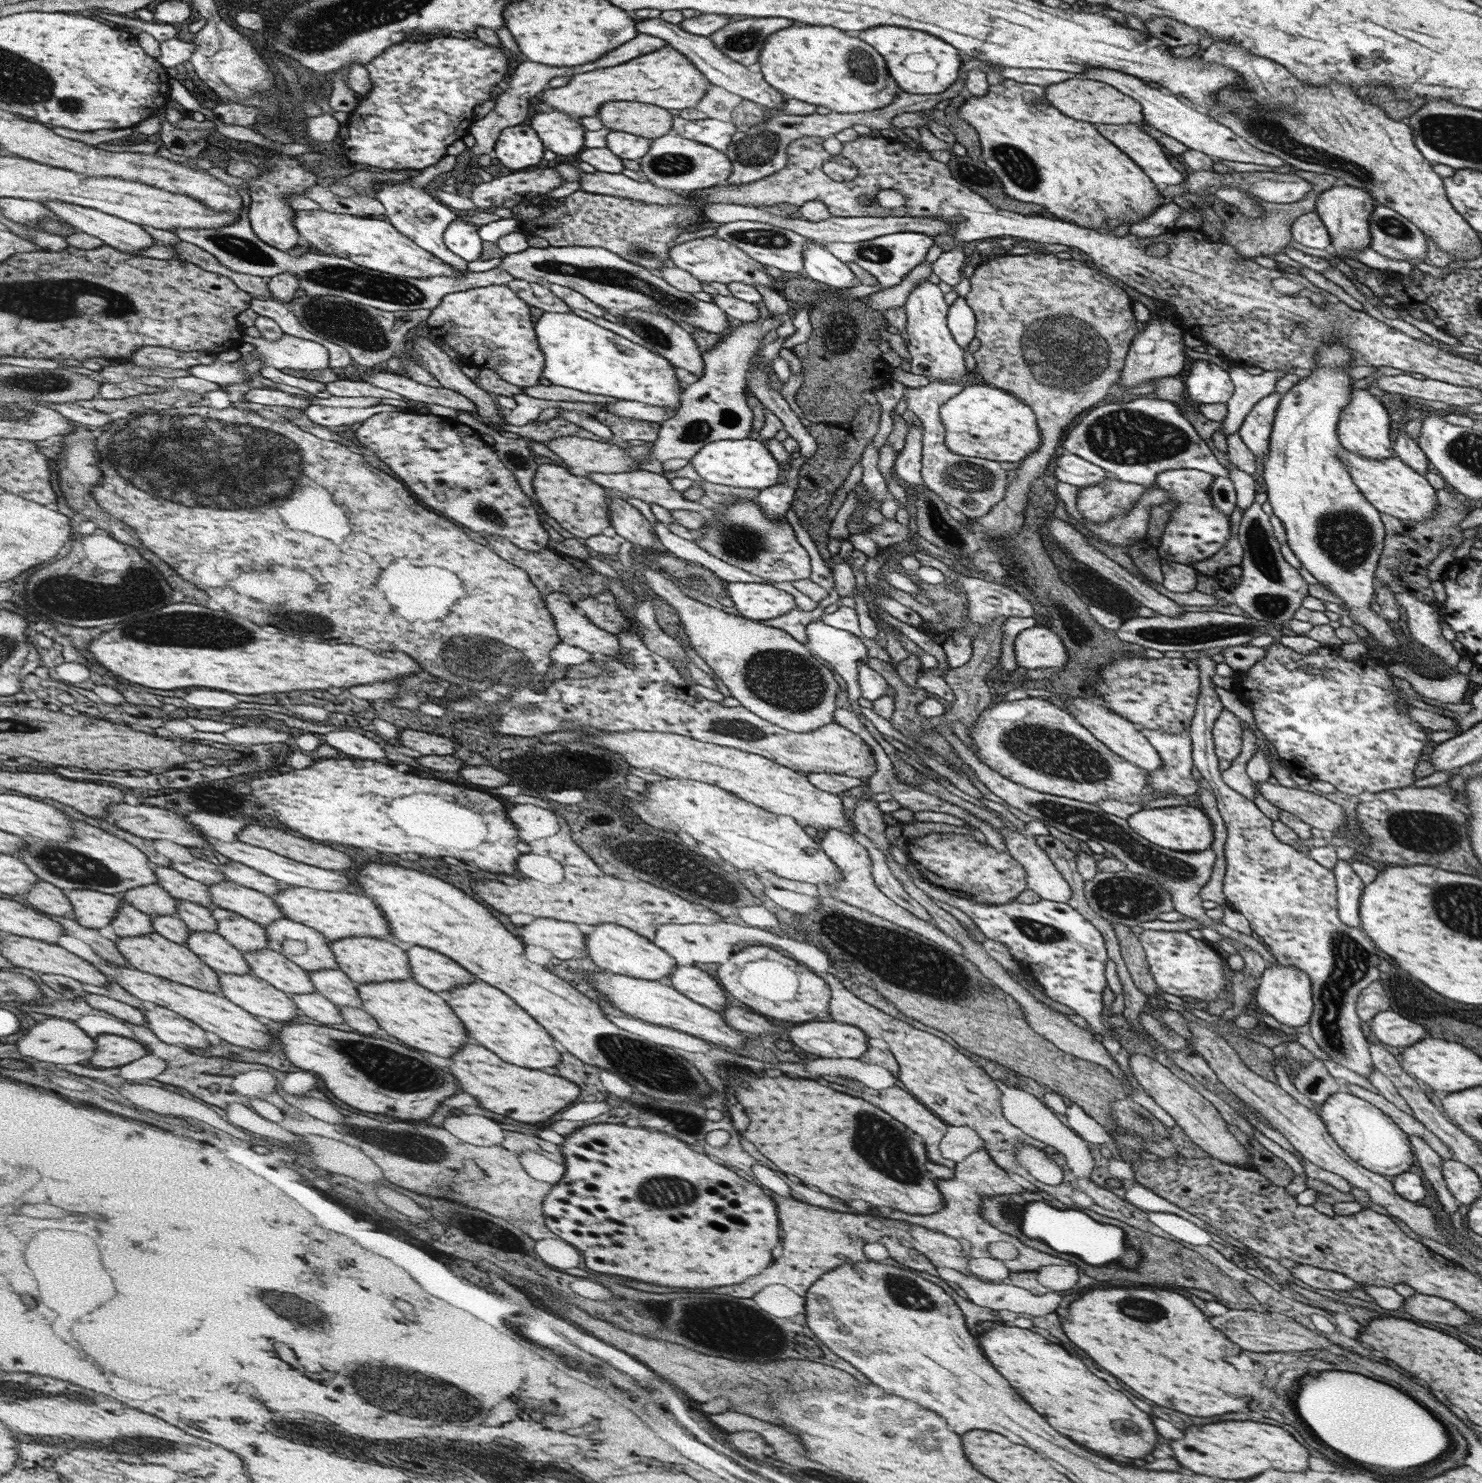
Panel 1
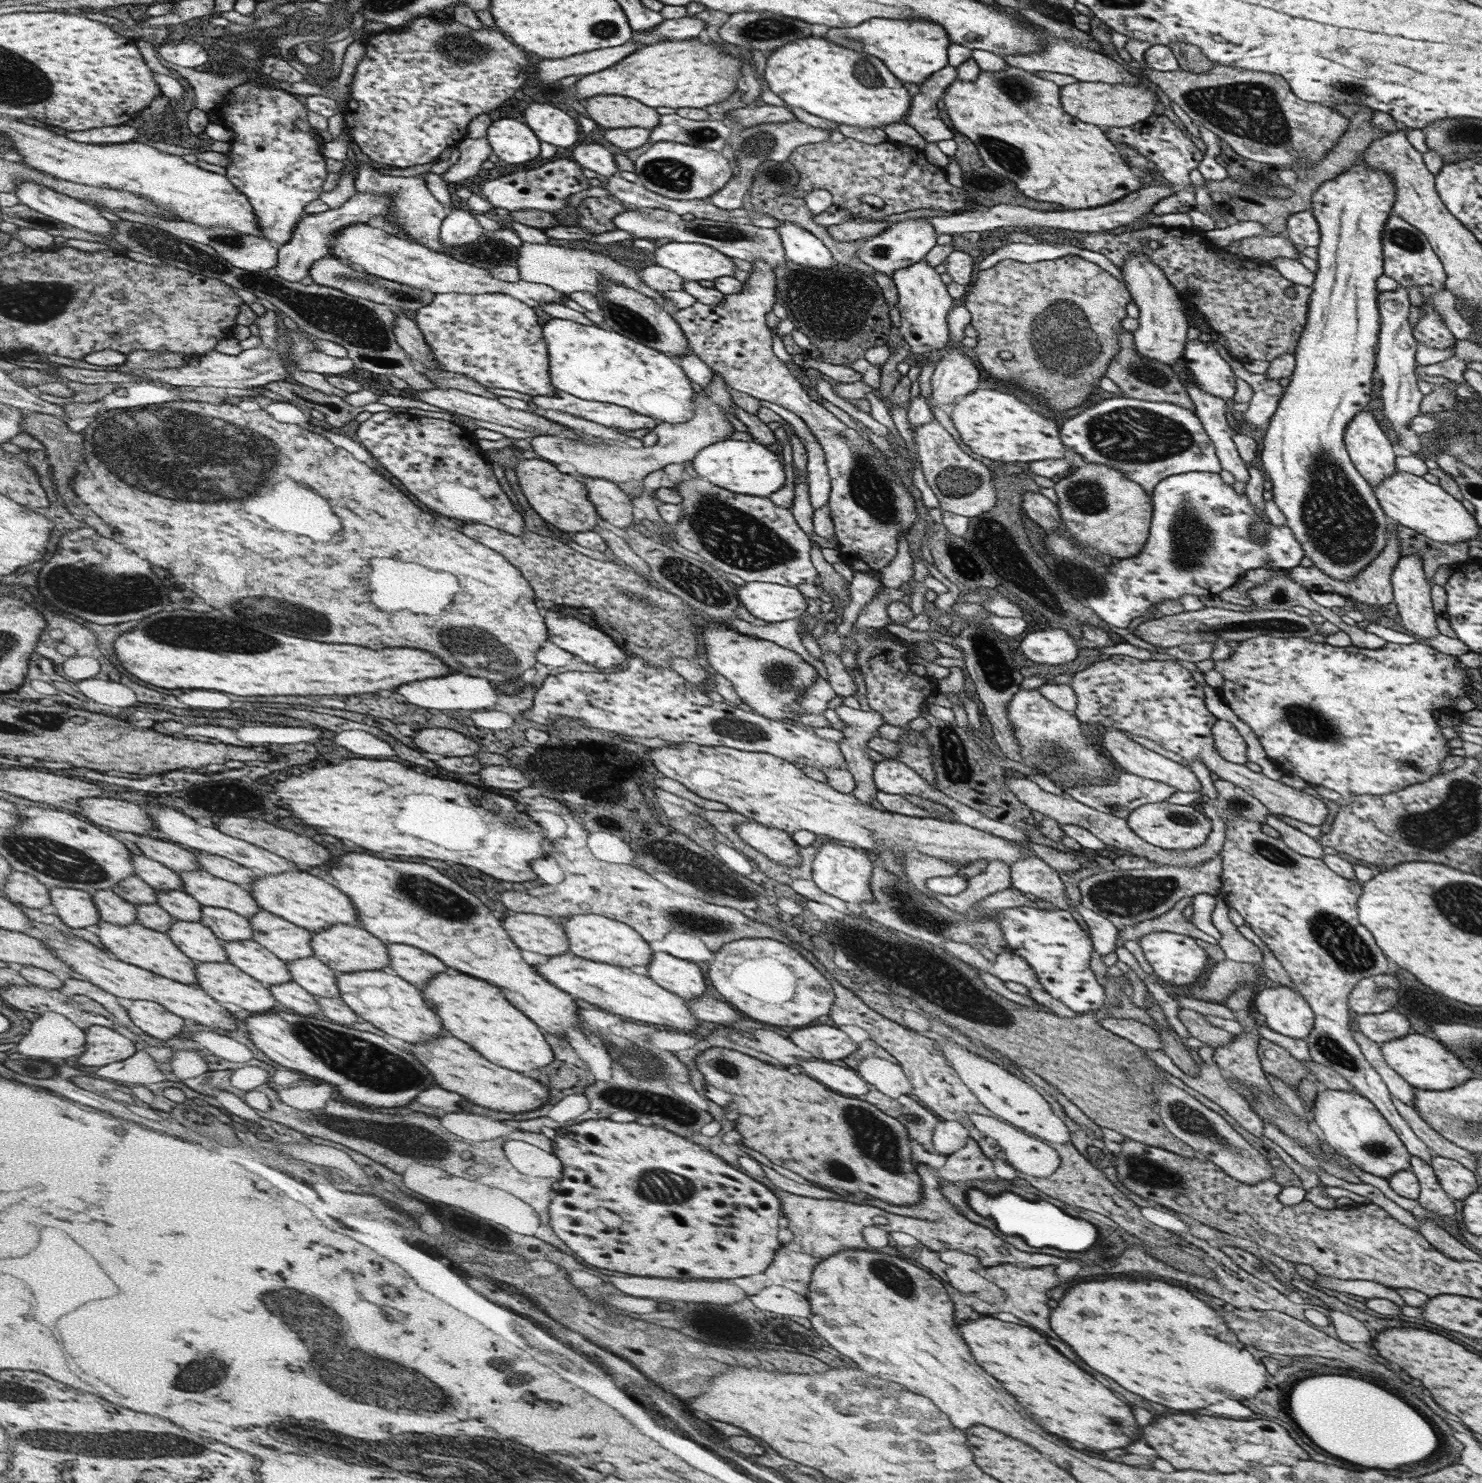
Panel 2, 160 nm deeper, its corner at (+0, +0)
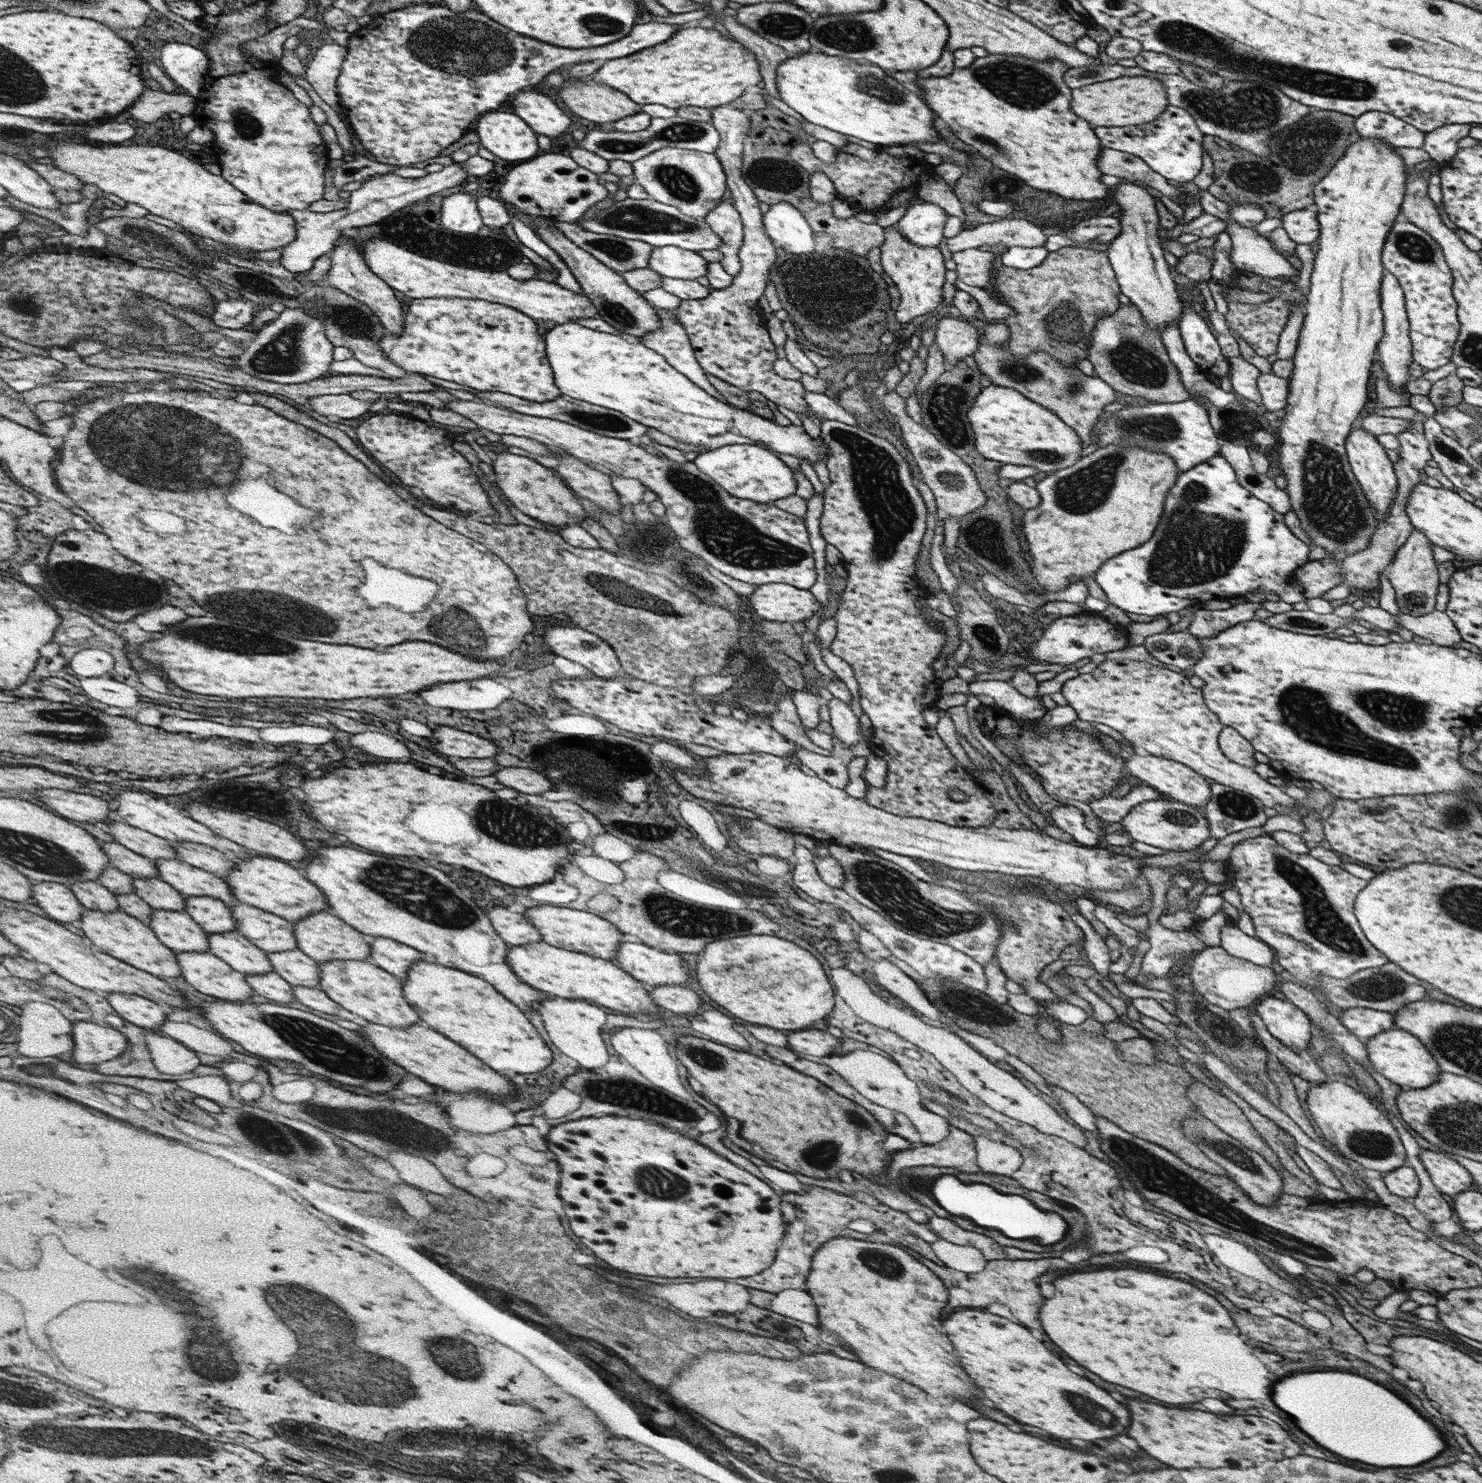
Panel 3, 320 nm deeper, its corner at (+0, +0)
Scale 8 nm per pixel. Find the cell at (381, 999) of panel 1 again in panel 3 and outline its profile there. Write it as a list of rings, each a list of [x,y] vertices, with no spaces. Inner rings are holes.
[[[360,959],[329,960],[319,963],[322,985],[320,988],[336,1004],[361,1016],[366,1021],[382,1023],[384,1026],[404,1028],[418,1022],[416,1012],[403,994],[403,979],[384,971],[378,965]]]

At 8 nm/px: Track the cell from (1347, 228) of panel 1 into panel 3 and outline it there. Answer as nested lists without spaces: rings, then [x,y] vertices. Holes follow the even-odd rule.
[[[1361,137],[1348,146],[1344,156],[1313,190],[1319,208],[1316,214],[1320,242],[1306,292],[1303,327],[1293,357],[1287,405],[1279,414],[1283,423],[1273,434],[1282,444],[1278,446],[1278,463],[1286,481],[1284,490],[1290,498],[1291,510],[1298,516],[1313,547],[1322,546],[1336,560],[1364,550],[1379,525],[1375,510],[1352,473],[1345,444],[1370,397],[1366,388],[1374,371],[1374,350],[1384,334],[1380,287],[1386,270],[1381,258],[1386,237],[1401,212],[1407,175],[1395,147],[1377,138]]]

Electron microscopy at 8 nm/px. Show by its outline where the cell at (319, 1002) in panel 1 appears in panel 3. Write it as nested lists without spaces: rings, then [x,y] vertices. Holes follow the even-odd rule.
[[[276,971],[259,975],[245,975],[245,979],[254,994],[258,994],[258,996],[264,996],[268,1000],[276,1000],[276,1002],[286,1004],[295,1000],[292,992],[293,986]]]

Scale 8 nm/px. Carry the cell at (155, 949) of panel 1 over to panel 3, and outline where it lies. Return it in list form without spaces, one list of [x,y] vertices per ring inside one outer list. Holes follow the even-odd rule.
[[[88,909],[82,917],[81,929],[93,943],[101,948],[104,953],[111,954],[134,967],[164,978],[166,976],[175,978],[181,975],[180,964],[176,958],[176,952],[170,947],[164,946],[155,931],[141,918],[126,913],[124,910],[118,912],[106,912],[103,910]]]

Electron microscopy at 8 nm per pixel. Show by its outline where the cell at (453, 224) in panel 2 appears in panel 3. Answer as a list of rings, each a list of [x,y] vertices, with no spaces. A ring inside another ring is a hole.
[[[454,193],[441,202],[441,222],[444,228],[455,233],[474,234],[483,224],[476,195]]]

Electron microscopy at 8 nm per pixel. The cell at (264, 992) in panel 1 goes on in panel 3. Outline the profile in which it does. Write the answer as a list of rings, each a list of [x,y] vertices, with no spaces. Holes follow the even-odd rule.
[[[176,952],[181,976],[198,992],[215,999],[243,1003],[254,995],[245,974],[209,952]]]

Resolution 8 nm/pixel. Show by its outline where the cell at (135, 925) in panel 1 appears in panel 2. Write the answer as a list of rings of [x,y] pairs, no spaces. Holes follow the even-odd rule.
[[[113,888],[108,890],[98,889],[93,895],[104,921],[122,926],[139,922],[136,905],[120,896]]]

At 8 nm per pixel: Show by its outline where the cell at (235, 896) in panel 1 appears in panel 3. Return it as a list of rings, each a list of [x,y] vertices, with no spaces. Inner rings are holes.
[[[158,859],[154,861],[159,878],[173,886],[185,897],[207,896],[224,901],[229,908],[238,900],[231,893],[231,887],[227,882],[200,867],[192,866],[183,860]]]

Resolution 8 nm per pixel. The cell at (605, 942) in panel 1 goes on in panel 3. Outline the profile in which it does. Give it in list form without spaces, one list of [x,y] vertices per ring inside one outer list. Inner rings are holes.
[[[536,905],[527,908],[523,915],[542,936],[542,941],[563,950],[578,951],[581,954],[612,961],[618,954],[618,946],[622,944],[623,933],[616,928],[614,922],[594,912],[574,910],[568,906]]]

